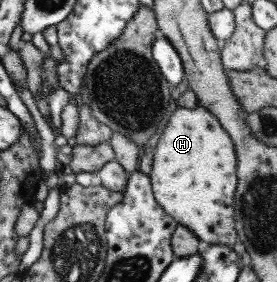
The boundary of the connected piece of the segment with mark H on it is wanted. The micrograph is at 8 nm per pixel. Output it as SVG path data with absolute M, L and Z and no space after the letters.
M197 106L192 109L177 107L166 120L166 128L152 147L151 170L147 174L154 200L161 209L174 218L178 225L186 227L202 242L225 244L232 248L236 240L233 219L233 194L236 188L236 166L234 166L234 148L228 134L210 111Z

